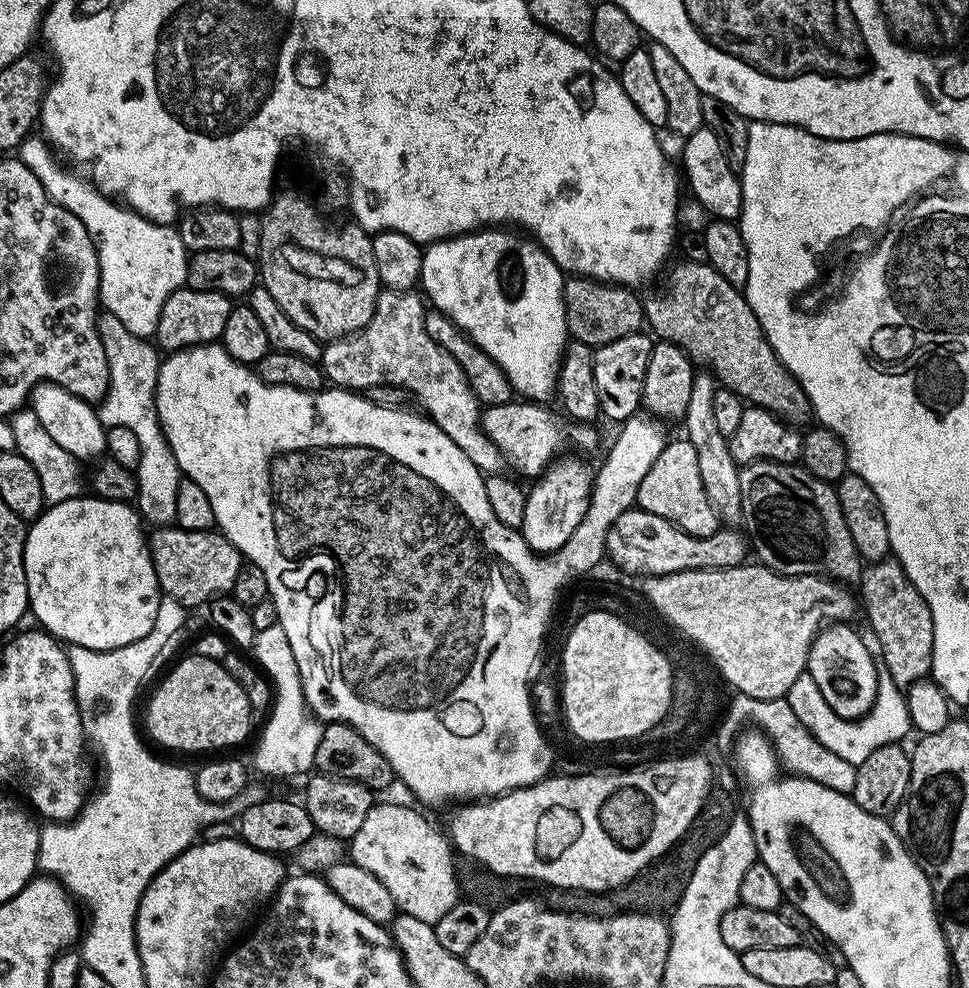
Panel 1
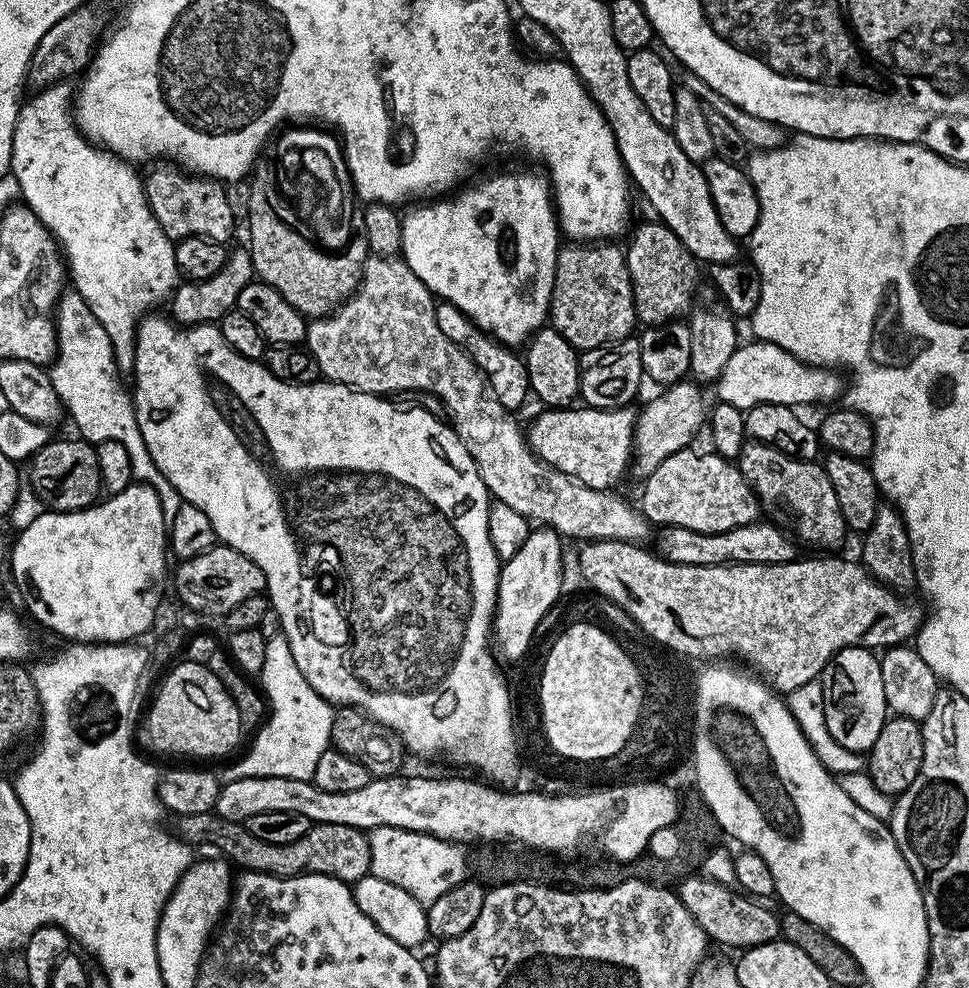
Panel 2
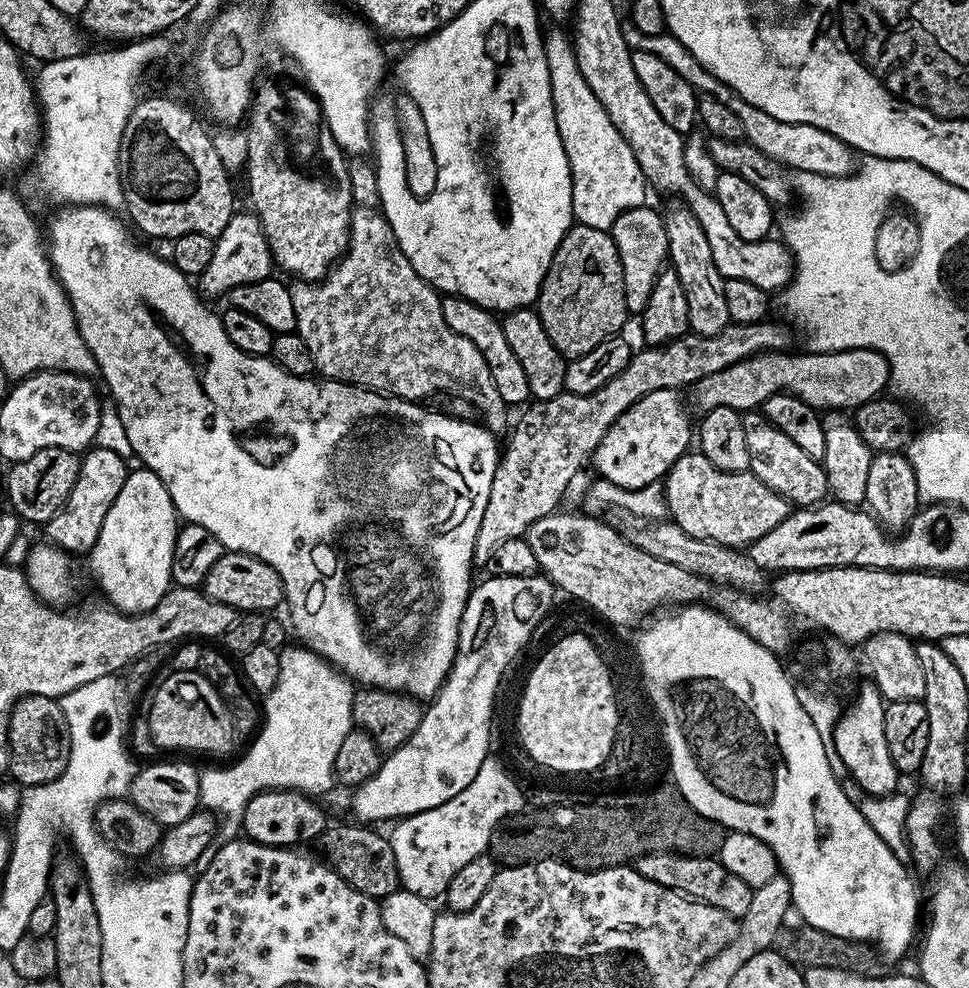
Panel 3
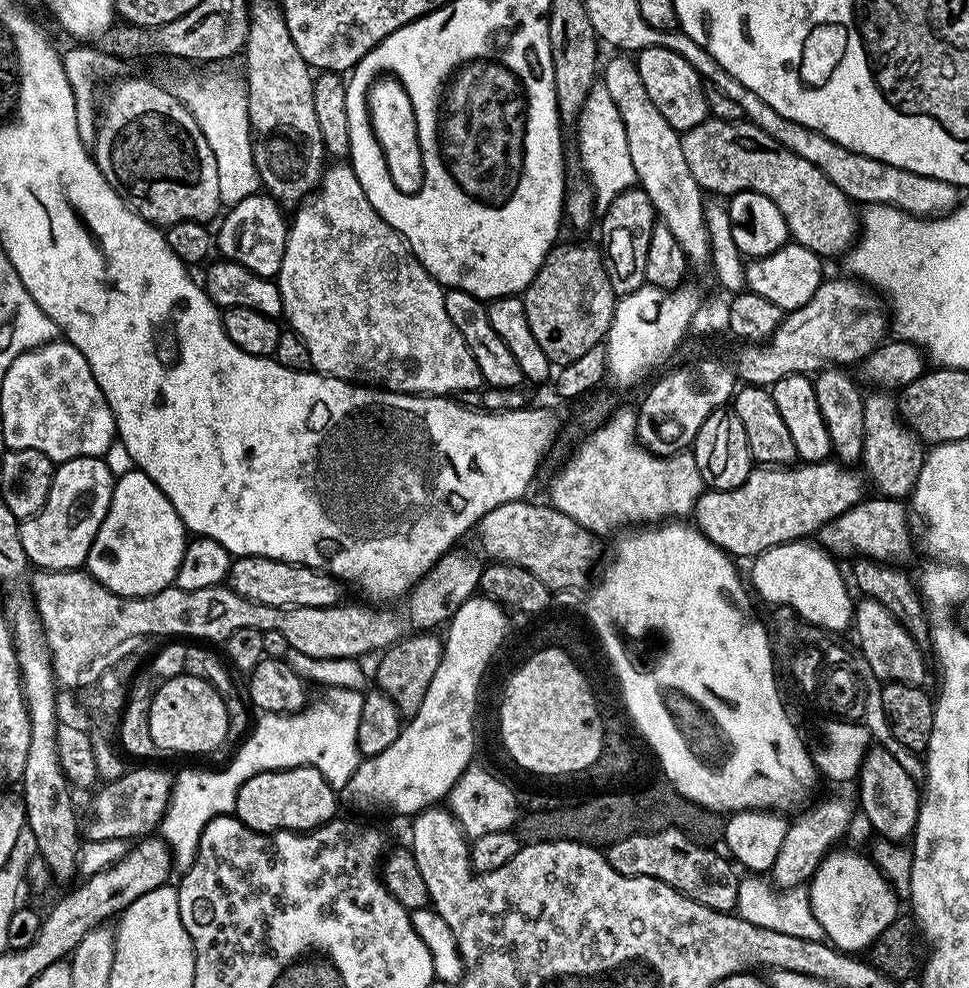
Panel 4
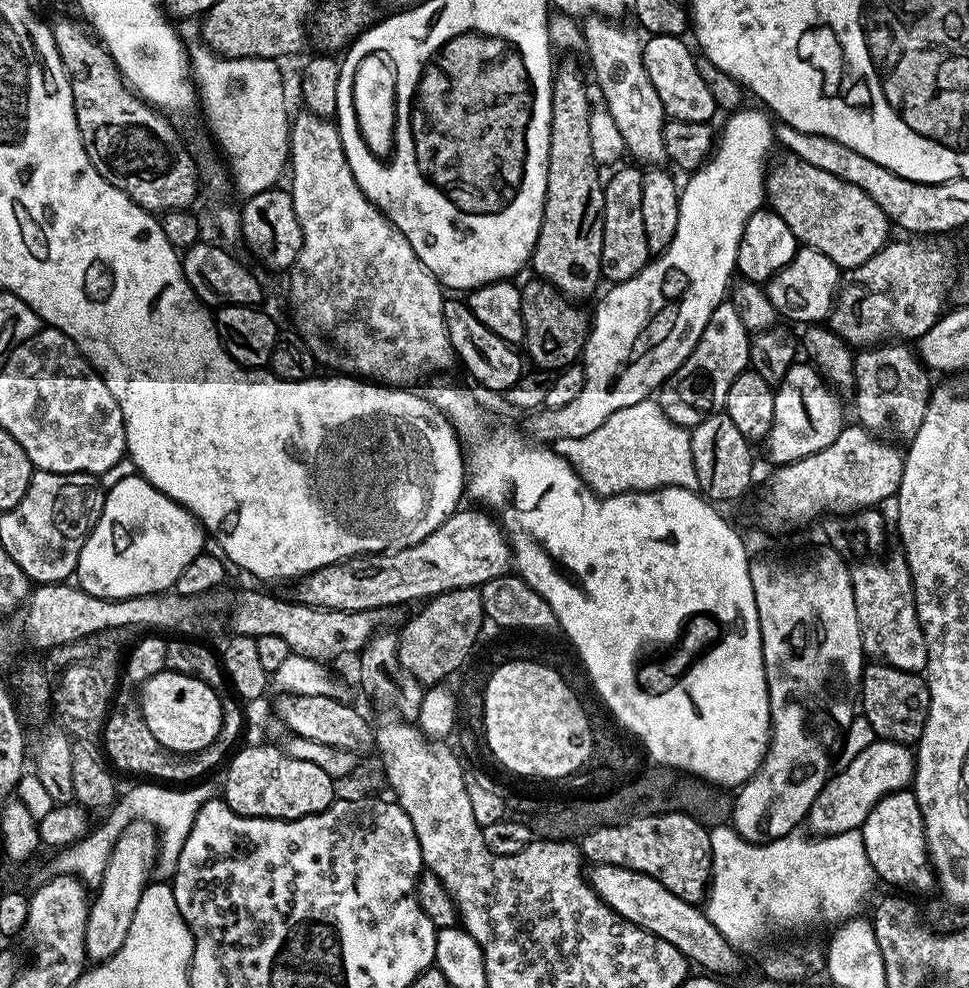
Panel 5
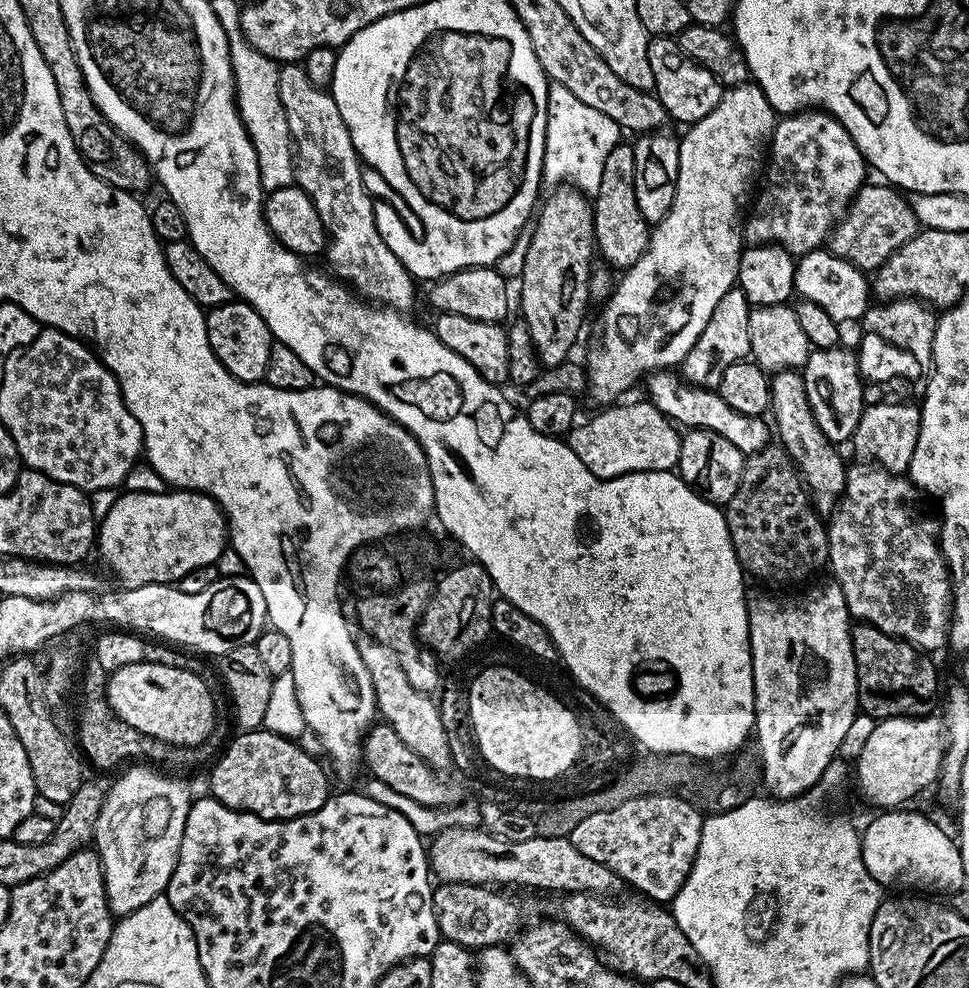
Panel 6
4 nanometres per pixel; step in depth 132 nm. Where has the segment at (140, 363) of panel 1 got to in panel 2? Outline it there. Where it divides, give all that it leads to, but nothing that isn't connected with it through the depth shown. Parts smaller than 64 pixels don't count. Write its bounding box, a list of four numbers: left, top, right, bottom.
[47,290,181,525]

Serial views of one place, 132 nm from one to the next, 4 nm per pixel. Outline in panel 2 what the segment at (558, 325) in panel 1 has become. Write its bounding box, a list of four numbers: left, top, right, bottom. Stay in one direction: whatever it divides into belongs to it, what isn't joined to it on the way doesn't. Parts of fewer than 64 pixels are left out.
[402,172,562,346]

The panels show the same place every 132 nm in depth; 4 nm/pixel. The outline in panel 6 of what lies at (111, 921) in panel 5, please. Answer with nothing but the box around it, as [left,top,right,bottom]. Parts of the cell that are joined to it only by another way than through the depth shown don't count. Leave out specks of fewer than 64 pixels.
[94,766,194,918]

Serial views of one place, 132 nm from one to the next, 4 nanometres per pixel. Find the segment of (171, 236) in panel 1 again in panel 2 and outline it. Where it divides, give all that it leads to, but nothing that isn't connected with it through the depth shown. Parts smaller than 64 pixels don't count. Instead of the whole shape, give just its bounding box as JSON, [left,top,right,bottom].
[10,82,181,369]

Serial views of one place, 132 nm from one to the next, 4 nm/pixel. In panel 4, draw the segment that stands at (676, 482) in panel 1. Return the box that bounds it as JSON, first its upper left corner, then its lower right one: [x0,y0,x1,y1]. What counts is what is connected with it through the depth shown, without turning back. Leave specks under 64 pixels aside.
[694,458,866,558]

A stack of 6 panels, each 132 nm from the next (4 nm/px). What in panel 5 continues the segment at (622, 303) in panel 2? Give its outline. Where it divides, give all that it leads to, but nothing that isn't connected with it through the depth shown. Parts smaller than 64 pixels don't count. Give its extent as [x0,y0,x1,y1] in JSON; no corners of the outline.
[520,278,590,370]

